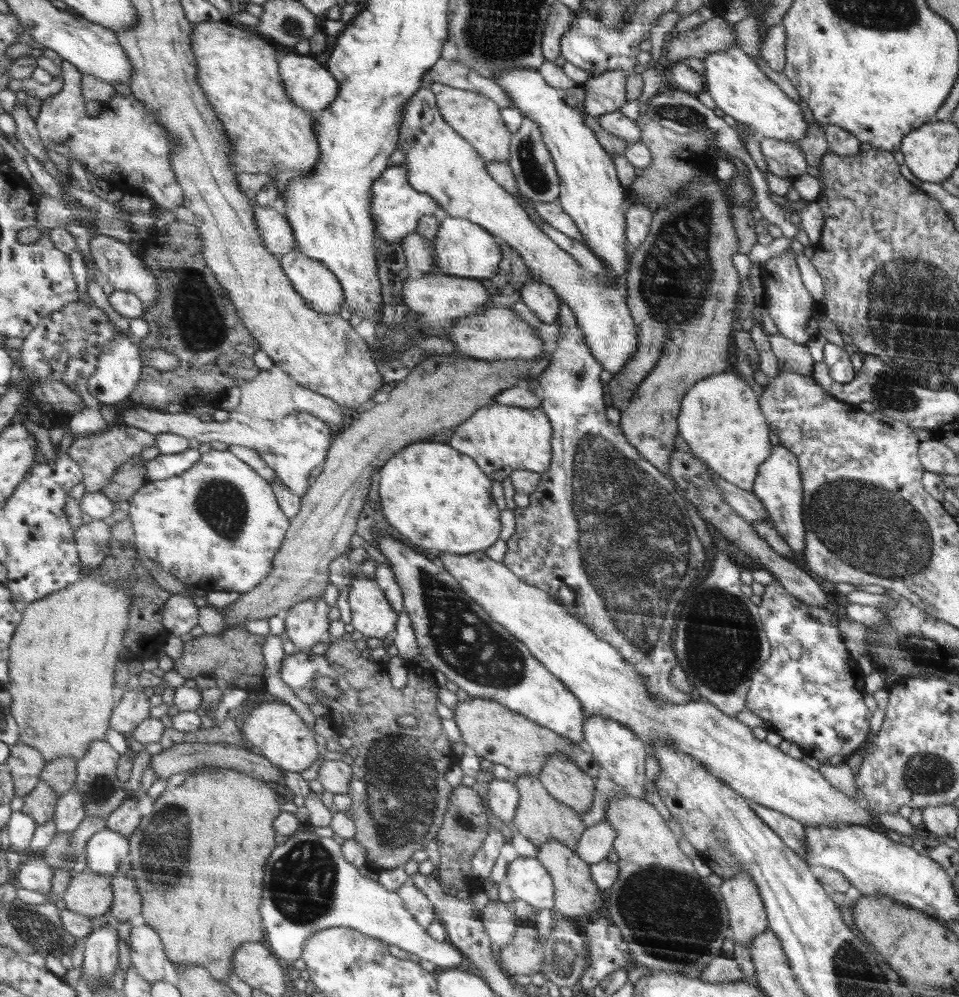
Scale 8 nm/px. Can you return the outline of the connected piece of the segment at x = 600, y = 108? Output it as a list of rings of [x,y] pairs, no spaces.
[[[620,69],[605,71],[587,79],[584,83],[576,83],[586,93],[585,114],[589,116],[605,115],[618,111],[627,102],[627,72]]]

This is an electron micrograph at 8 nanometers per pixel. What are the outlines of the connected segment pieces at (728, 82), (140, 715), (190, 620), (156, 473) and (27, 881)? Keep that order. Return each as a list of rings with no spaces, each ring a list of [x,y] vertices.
[[[737,46],[728,47],[723,51],[711,52],[702,62],[705,68],[702,73],[705,77],[705,91],[725,114],[729,114],[744,126],[750,125],[760,139],[766,137],[800,144],[808,128],[800,105],[770,81],[744,50]]]
[[[142,690],[125,691],[120,696],[120,704],[114,710],[111,723],[121,734],[134,732],[145,720],[150,718],[150,696]]]
[[[184,593],[172,595],[166,605],[165,624],[172,635],[180,638],[188,636],[201,624],[201,608],[190,596],[184,596]]]
[[[189,448],[183,453],[171,455],[161,453],[147,464],[147,469],[150,478],[154,481],[166,480],[188,472],[202,460],[202,457],[202,452],[196,448]]]
[[[32,855],[22,863],[22,868],[17,870],[15,880],[23,888],[35,890],[44,895],[53,891],[55,870],[41,856]]]

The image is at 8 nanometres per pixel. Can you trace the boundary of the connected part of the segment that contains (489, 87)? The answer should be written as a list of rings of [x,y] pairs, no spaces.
[[[441,57],[434,66],[425,72],[421,80],[427,88],[434,82],[450,85],[452,88],[462,88],[467,91],[482,93],[490,97],[498,106],[514,107],[505,89],[490,77],[482,76],[474,70],[464,67],[461,62],[447,60]]]

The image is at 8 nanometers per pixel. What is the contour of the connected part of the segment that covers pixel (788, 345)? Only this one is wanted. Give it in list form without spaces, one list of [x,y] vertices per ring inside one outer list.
[[[780,333],[768,334],[773,353],[777,356],[779,368],[785,371],[810,375],[813,372],[815,360],[811,357],[806,344],[802,344]]]

